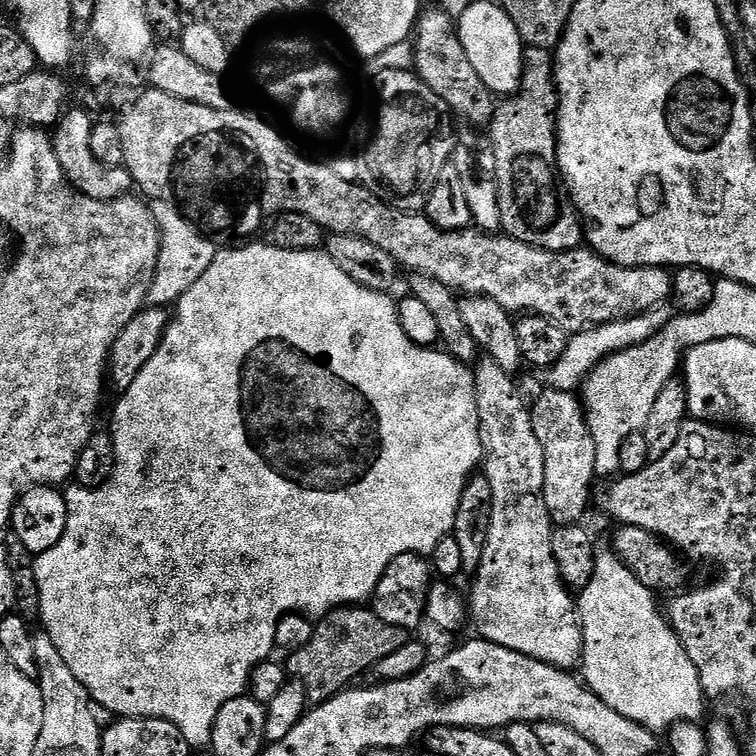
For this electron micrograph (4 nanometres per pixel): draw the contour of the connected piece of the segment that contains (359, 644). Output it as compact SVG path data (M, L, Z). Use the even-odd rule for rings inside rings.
M345 606L328 613L313 627L310 642L287 657L286 668L307 688L308 703L315 706L359 681L356 679L367 668L375 669L376 664L398 651L405 642L405 629L382 622L371 607Z

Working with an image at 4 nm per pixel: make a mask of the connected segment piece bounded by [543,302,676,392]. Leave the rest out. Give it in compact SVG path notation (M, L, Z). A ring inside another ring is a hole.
M665 302L657 308L652 308L641 315L632 316L630 319L615 320L600 327L589 328L584 332L573 333L569 337L569 342L562 354L562 358L543 373L546 382L544 384L548 388L554 388L558 391L577 391L583 385L589 373L606 357L648 341L658 330L667 326L675 315L675 307L671 303Z

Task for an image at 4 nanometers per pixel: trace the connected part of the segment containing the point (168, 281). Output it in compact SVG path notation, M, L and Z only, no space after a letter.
M152 200L149 208L159 228L160 250L156 278L151 284L147 301L153 307L166 308L175 305L182 294L198 282L198 278L213 264L218 248L213 239L189 223L172 203Z

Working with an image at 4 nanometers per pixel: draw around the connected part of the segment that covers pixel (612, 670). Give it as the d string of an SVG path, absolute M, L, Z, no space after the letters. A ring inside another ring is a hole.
M597 555L596 573L578 596L580 627L584 630L583 683L587 684L591 692L596 692L598 698L610 706L610 710L618 710L622 718L630 718L630 722L638 722L657 734L667 733L669 728L683 720L699 721L704 712L706 697L694 662L690 662L686 650L681 646L672 625L662 615L661 609L660 612L656 609L657 597L652 589L642 586L642 582L634 578L619 555L611 555Z

